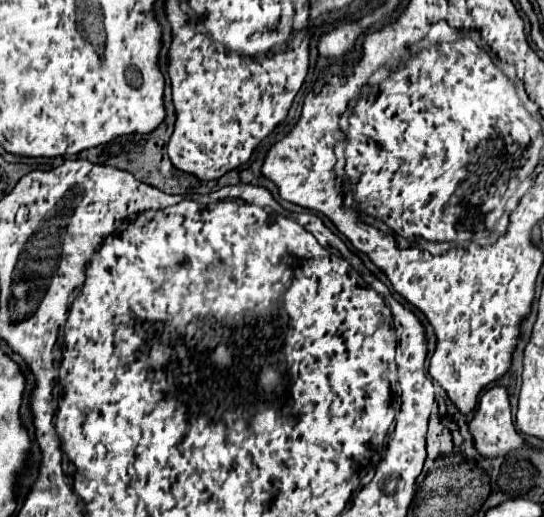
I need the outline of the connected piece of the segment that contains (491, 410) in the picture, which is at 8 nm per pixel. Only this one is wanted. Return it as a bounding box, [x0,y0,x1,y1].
[468,385,526,457]

